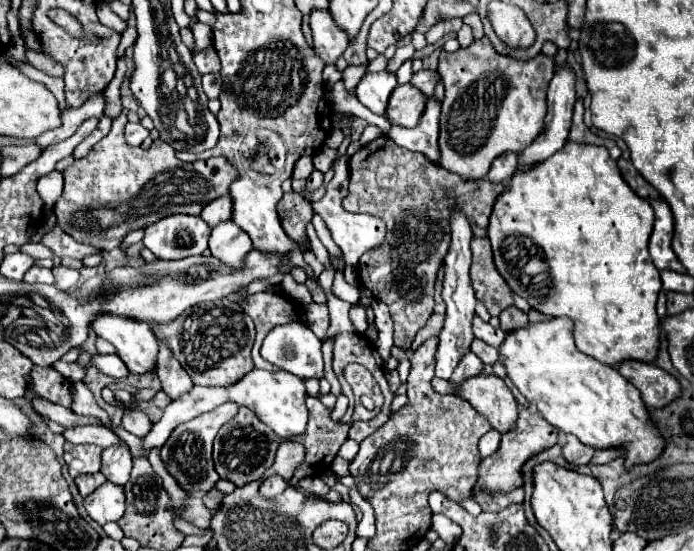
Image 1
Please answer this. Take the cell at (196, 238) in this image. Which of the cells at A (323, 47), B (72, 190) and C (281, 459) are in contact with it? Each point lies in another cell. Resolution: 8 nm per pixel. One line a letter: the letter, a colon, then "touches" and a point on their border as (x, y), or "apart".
A: apart
B: touches (171, 214)
C: apart

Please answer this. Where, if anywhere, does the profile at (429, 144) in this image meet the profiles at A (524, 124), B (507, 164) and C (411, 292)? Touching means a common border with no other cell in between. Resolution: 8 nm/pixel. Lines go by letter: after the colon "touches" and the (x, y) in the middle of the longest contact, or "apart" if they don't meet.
A: touches (438, 134)
B: apart
C: touches (410, 150)

